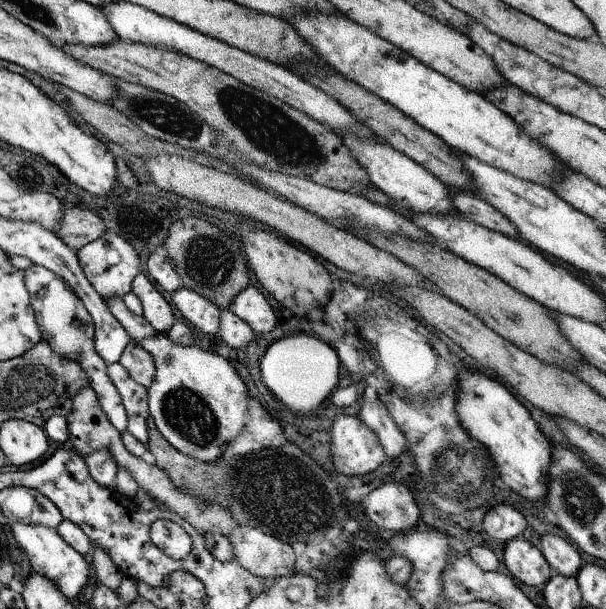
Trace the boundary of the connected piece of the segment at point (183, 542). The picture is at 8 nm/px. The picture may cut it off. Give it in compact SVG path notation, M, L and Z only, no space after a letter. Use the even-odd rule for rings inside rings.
M171 520L155 522L150 537L162 552L174 559L186 558L193 549L191 536L181 525Z

